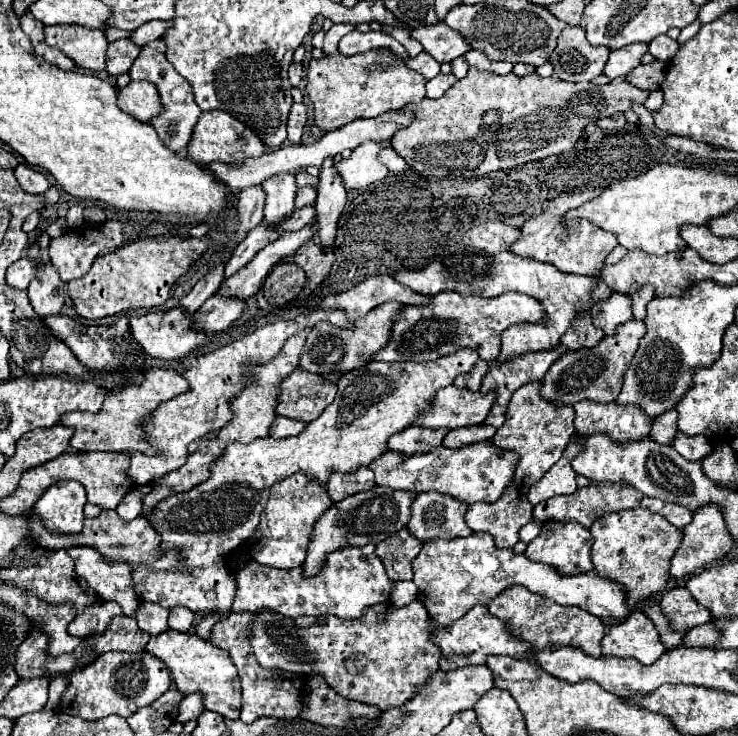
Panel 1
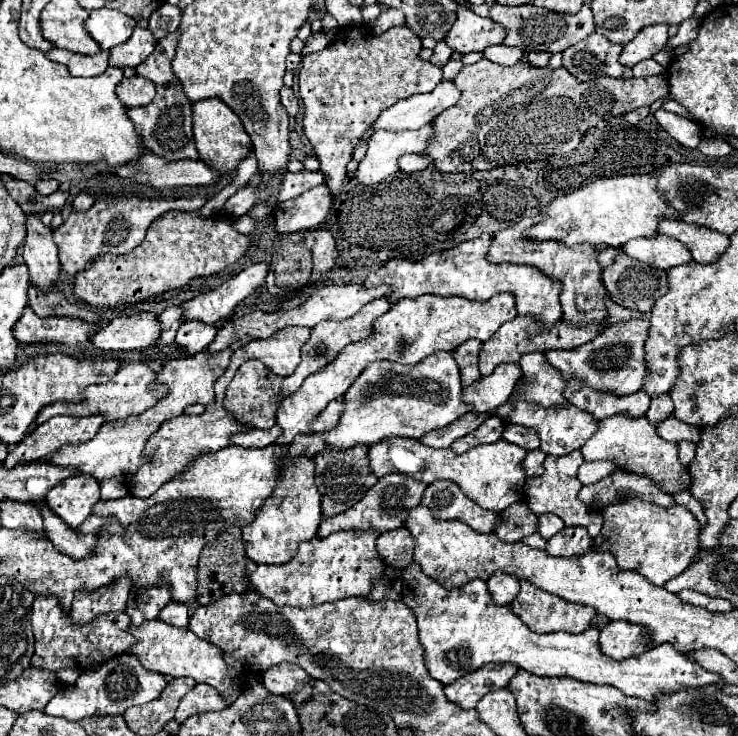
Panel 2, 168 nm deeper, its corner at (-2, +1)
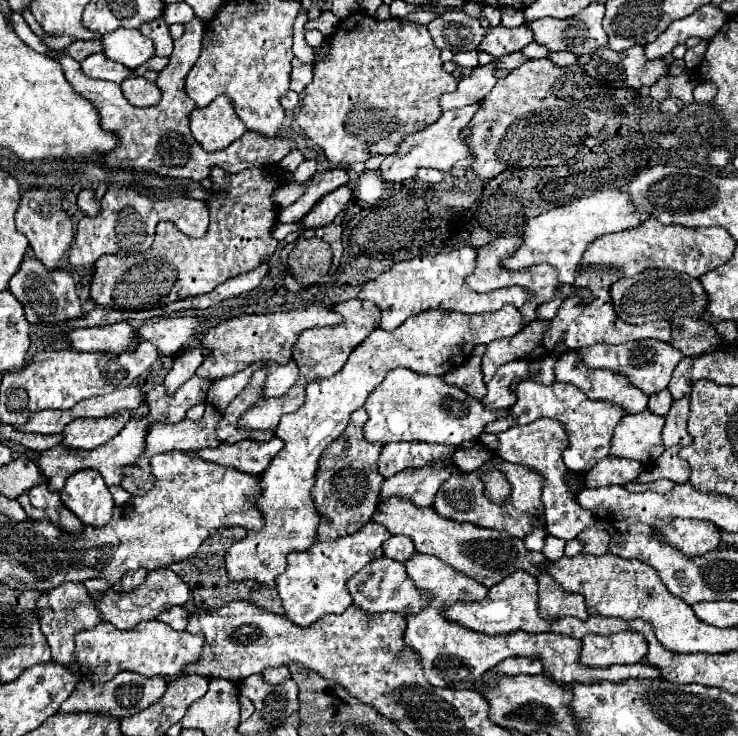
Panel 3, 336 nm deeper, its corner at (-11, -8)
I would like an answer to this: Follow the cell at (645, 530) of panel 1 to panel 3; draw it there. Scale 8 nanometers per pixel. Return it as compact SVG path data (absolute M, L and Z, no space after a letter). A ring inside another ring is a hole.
M676 520L672 526L654 526L662 538L682 550L686 556L706 554L720 544L720 530L706 520Z

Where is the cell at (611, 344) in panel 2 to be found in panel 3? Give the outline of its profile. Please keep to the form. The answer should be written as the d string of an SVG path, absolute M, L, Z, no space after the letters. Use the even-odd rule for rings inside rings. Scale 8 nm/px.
M636 340L636 342L628 342L628 344L618 344L618 346L594 344L594 346L580 350L578 354L586 366L606 368L606 370L624 374L634 386L638 386L648 396L668 388L668 382L672 378L676 364L684 358L684 354L678 348L674 348L672 344L660 342L660 340Z

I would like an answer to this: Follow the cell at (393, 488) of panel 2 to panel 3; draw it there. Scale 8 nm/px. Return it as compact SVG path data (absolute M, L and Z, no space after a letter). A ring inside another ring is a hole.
M434 460L430 466L426 468L418 468L418 470L404 470L388 480L384 480L382 484L382 498L388 498L388 496L404 496L404 498L410 498L416 506L432 506L434 502L434 496L440 488L440 484L444 480L448 480L450 472L446 470L448 468L448 460Z

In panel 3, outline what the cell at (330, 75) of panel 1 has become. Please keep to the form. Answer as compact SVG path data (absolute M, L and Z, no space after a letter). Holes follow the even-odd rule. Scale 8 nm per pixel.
M354 12L340 20L328 44L328 54L314 64L314 78L304 90L296 122L304 134L324 150L332 166L366 162L374 154L396 154L400 142L408 134L424 130L442 116L440 96L454 92L458 86L454 74L448 74L442 68L444 62L440 60L440 50L434 46L428 28L416 22L402 22L398 18L378 20L374 16Z

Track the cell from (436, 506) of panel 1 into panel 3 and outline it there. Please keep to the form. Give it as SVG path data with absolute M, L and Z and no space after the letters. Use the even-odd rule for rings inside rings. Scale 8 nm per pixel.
M498 456L490 458L488 462L484 462L480 466L480 470L474 470L470 474L452 474L440 486L436 500L434 500L434 510L444 518L452 518L458 522L472 522L472 524L484 526L484 528L504 530L504 532L508 532L520 540L524 540L532 530L546 526L544 506L540 502L540 476L532 474L532 470L516 468L510 462L502 462ZM492 464L494 464L494 468L500 468L500 472L504 472L504 476L508 476L508 480L514 480L514 494L504 504L494 504L484 494L484 482L480 476L484 470L488 470L488 466L492 468Z

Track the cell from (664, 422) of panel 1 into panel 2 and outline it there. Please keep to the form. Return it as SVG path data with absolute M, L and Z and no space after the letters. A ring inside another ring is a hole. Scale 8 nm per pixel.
M659 395L659 397L651 399L651 407L647 411L647 419L653 425L659 425L667 417L671 417L671 413L673 413L673 401L671 401L671 397L669 395Z

